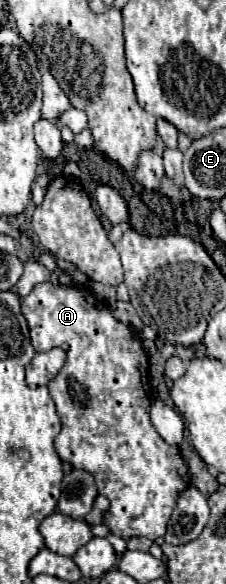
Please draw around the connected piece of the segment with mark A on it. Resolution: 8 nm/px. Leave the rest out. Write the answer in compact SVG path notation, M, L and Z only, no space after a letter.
M51 282L37 284L29 292L29 296L21 300L21 312L27 318L35 352L45 352L53 346L59 346L67 352L65 366L49 382L49 394L57 406L57 414L63 424L55 440L59 458L71 462L75 468L85 468L87 472L93 472L99 494L107 496L111 502L103 524L109 526L115 536L121 536L125 540L133 536L145 536L151 540L163 536L179 492L189 486L189 474L179 454L179 448L169 446L155 432L149 420L149 359L143 352L141 340L137 340L125 324L119 324L111 308L105 302L97 300L83 286L61 286Z

